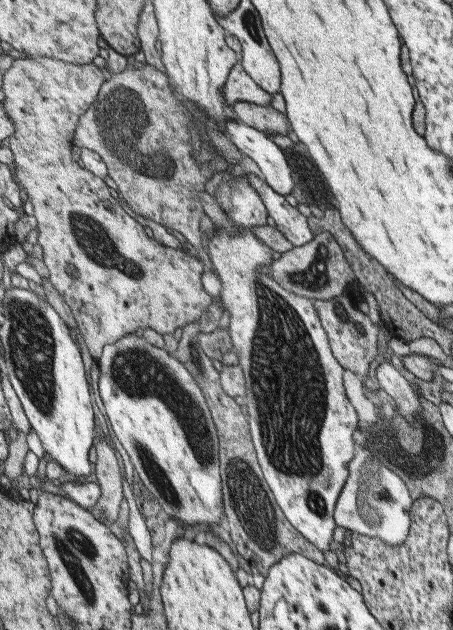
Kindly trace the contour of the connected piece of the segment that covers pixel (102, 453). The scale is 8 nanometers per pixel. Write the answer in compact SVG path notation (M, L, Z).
M103 439L100 443L95 441L94 454L96 454L94 476L100 489L100 496L89 511L98 522L109 527L118 518L118 510L123 498L121 487L123 477L120 476L116 456L106 440Z

